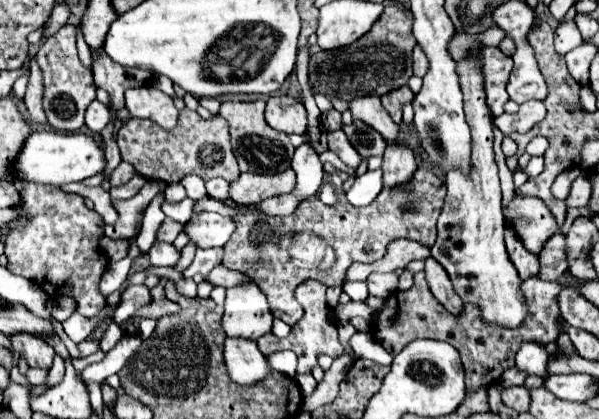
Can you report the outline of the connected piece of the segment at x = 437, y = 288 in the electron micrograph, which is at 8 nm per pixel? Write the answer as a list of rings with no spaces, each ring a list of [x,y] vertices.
[[[427,258],[425,274],[427,274],[427,282],[429,282],[433,296],[445,306],[445,310],[449,310],[449,314],[459,316],[463,312],[463,300],[455,294],[443,266],[437,266],[437,262],[433,262],[433,258]]]

